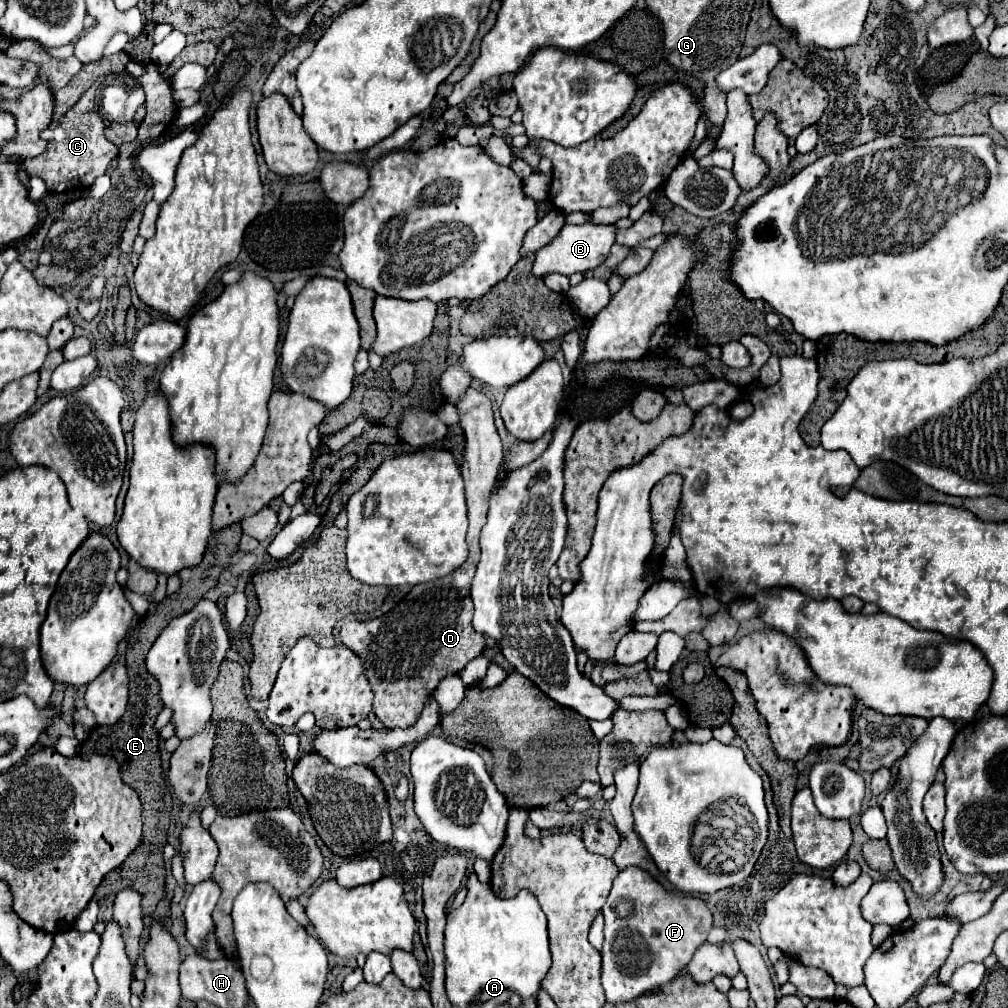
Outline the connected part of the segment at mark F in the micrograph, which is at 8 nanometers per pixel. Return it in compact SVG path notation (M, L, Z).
M628 866L618 872L610 896L602 908L604 912L604 946L602 946L602 986L606 992L606 1002L630 1002L638 998L644 990L652 990L660 984L666 984L676 976L688 960L692 960L698 946L706 942L708 930L712 928L712 914L706 908L702 898L680 896L666 890L650 872Z

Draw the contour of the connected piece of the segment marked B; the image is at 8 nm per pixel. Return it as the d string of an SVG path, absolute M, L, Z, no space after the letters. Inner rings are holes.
M566 224L550 244L546 244L544 248L540 248L536 252L536 262L532 266L532 274L536 278L546 278L548 274L572 276L576 272L594 270L596 266L600 266L606 260L610 246L614 244L614 232L616 232L616 226L600 226L600 224L598 226L596 224L574 226L574 224Z

